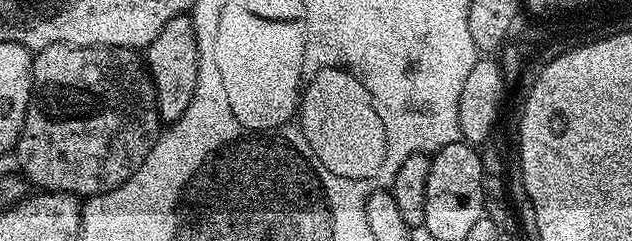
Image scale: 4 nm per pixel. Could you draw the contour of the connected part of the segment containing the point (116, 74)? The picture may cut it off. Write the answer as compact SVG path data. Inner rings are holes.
M49 45L37 50L32 61L30 102L26 108L24 127L16 146L18 165L23 169L21 172L24 174L25 180L31 186L38 185L34 187L39 190L47 193L72 193L79 199L89 199L98 193L107 193L124 184L138 170L140 163L144 163L144 159L148 159L148 151L152 151L152 147L157 143L163 129L164 122L158 116L154 84L150 78L150 71L146 68L143 54L139 50L112 47L111 45Z

